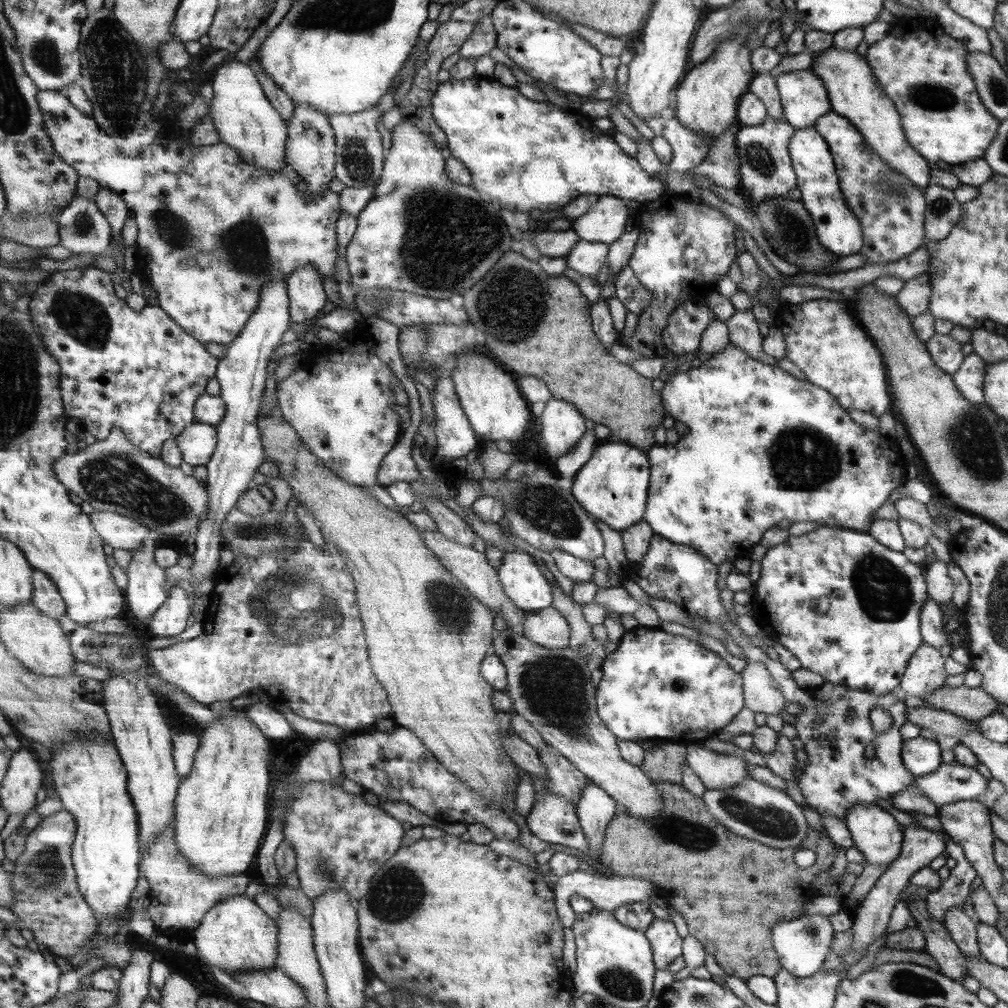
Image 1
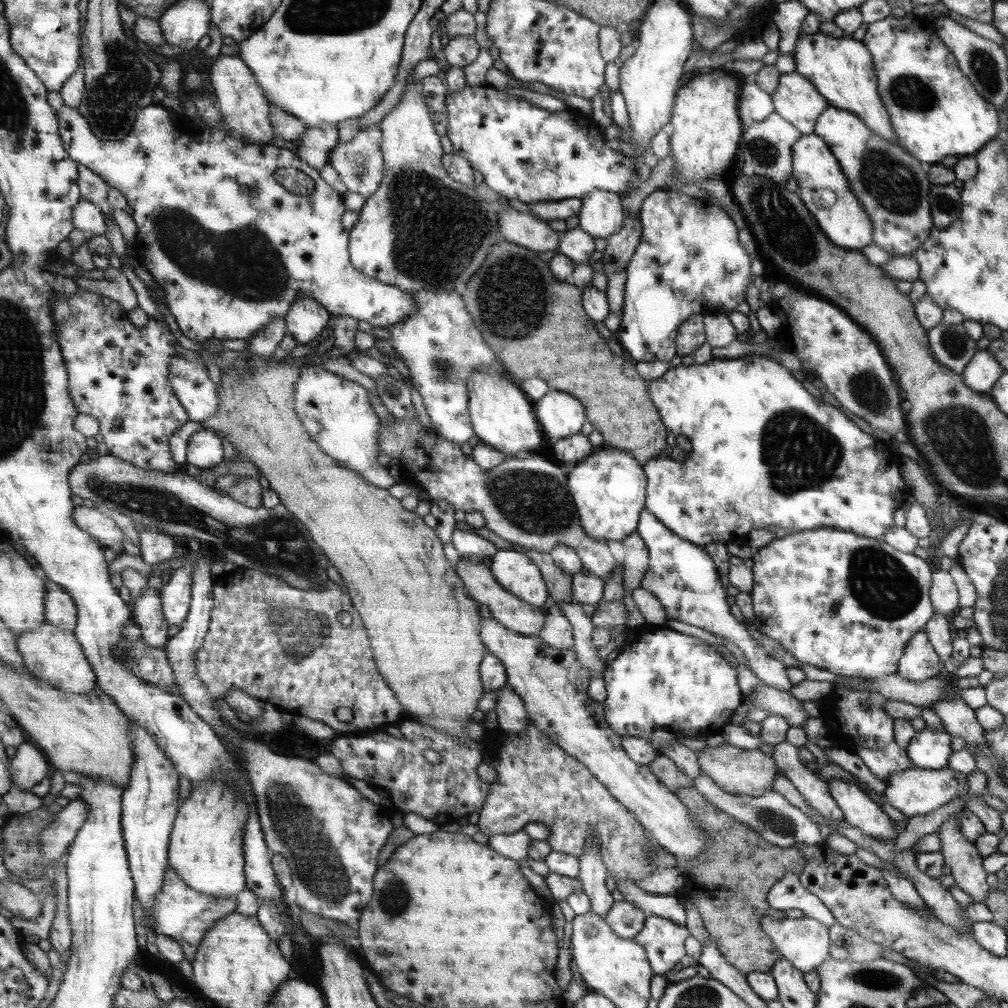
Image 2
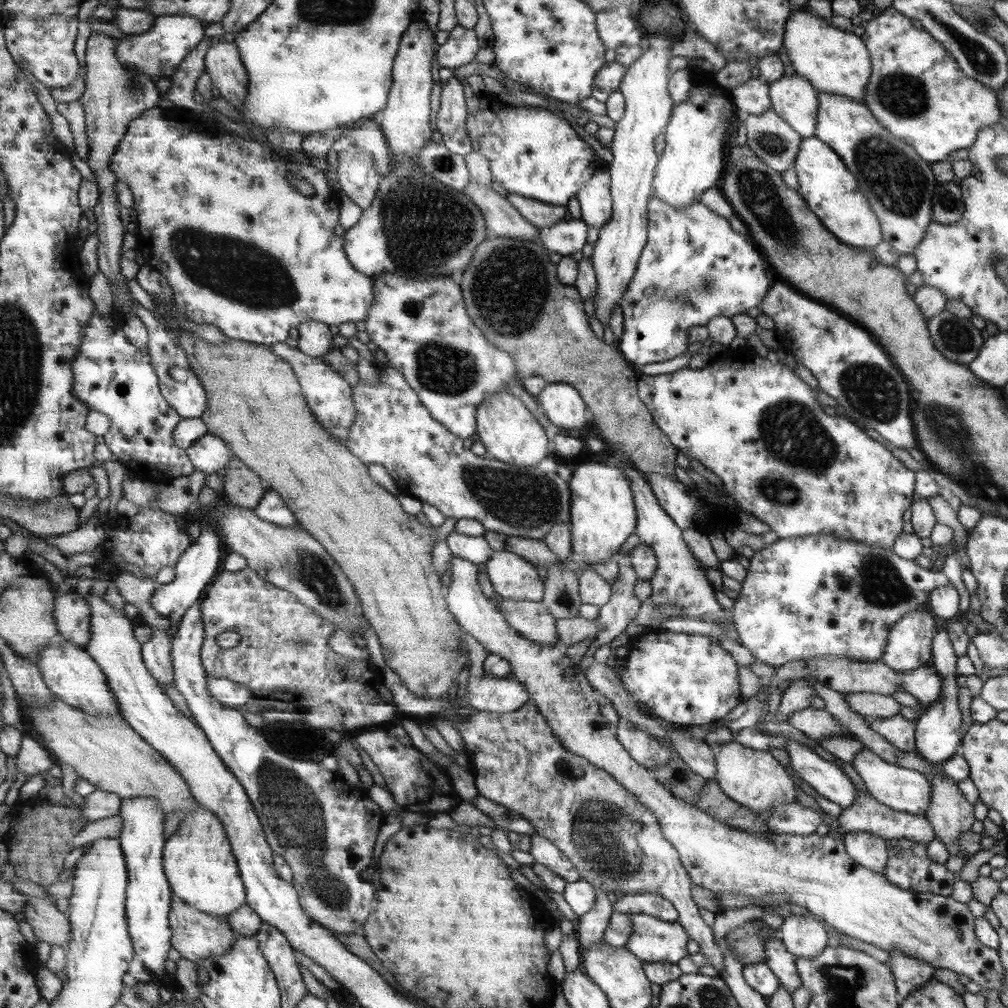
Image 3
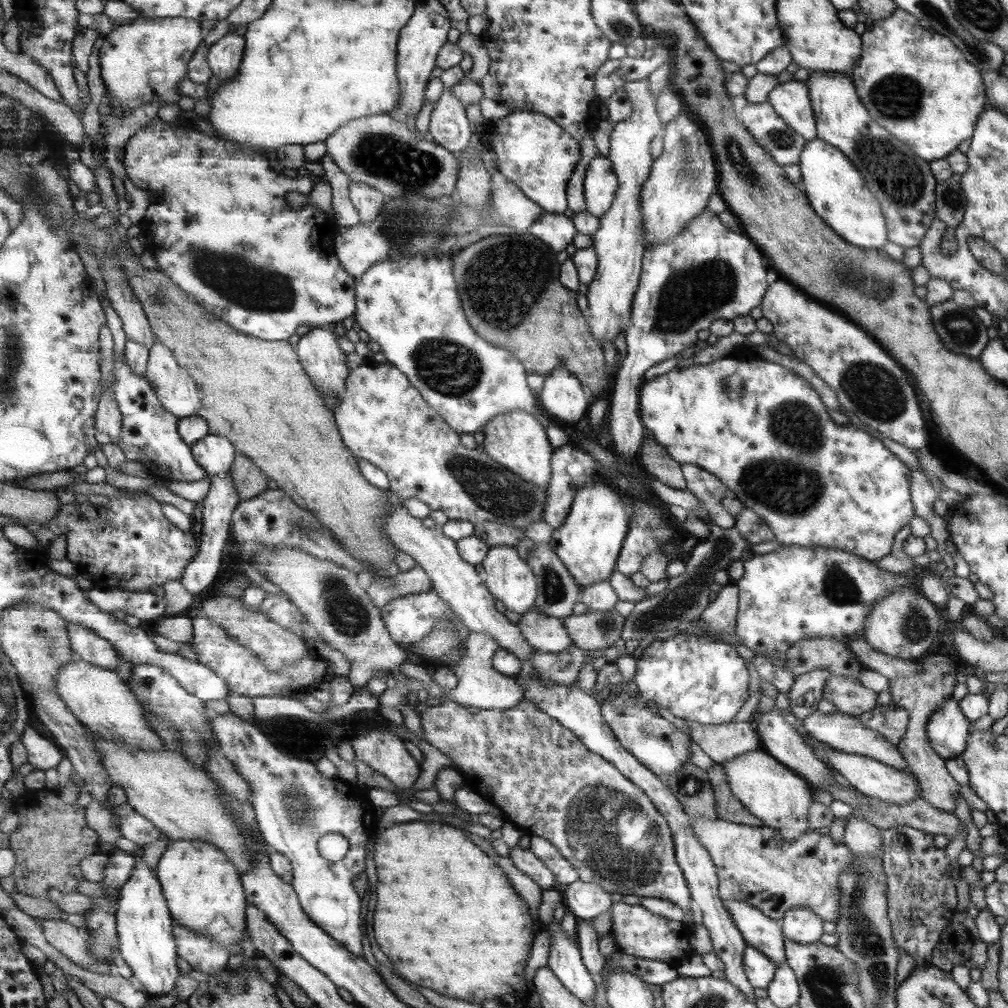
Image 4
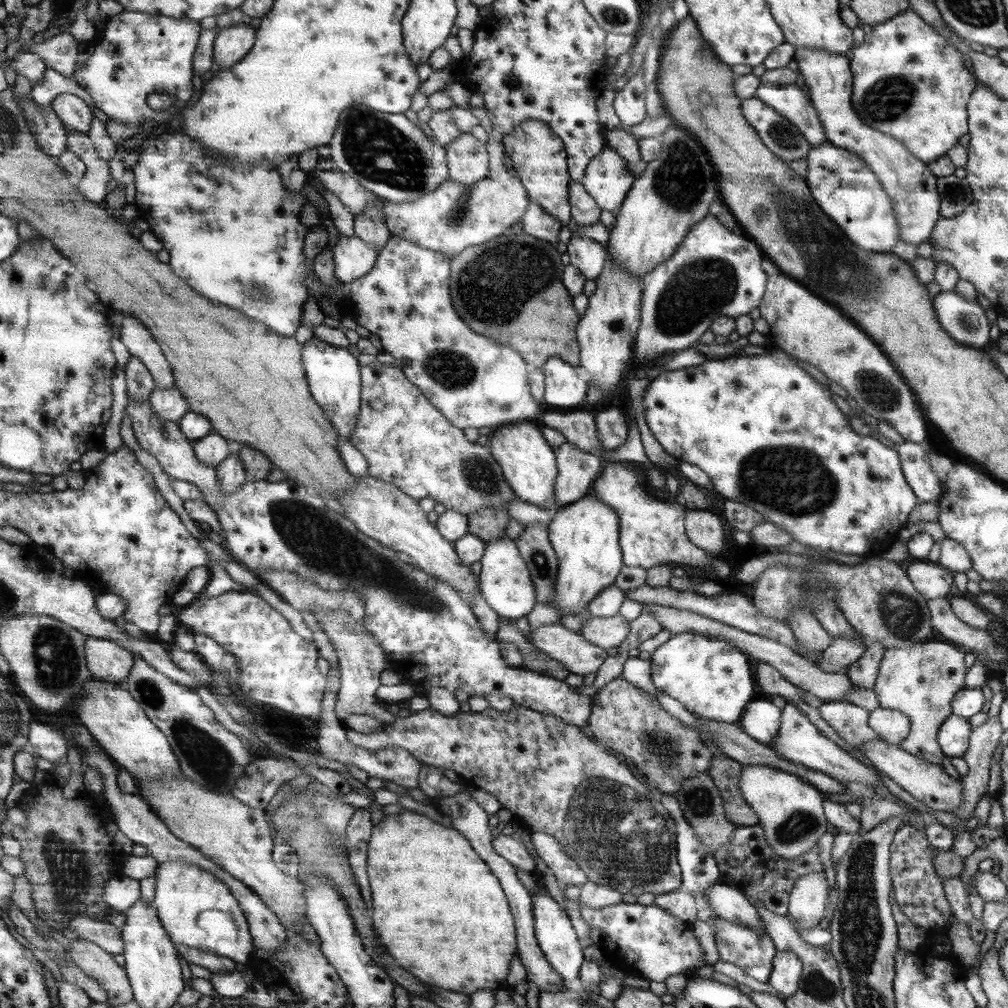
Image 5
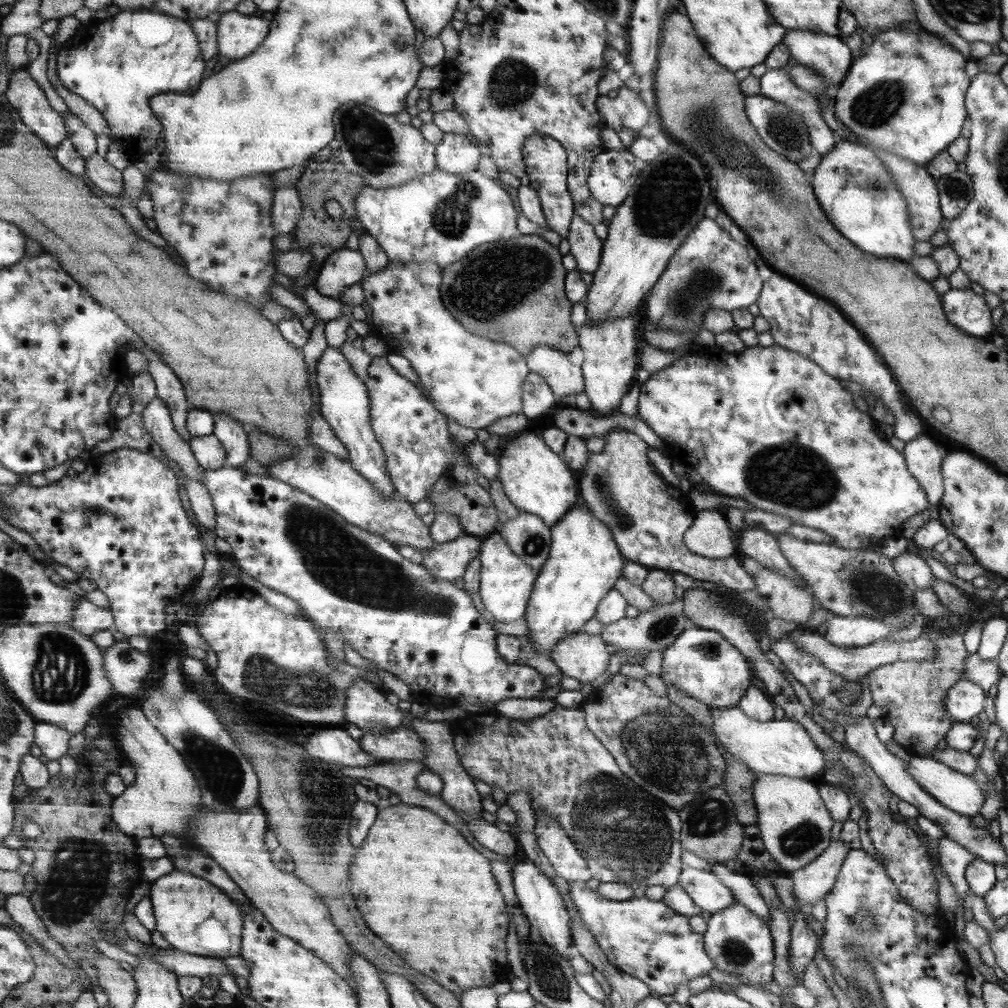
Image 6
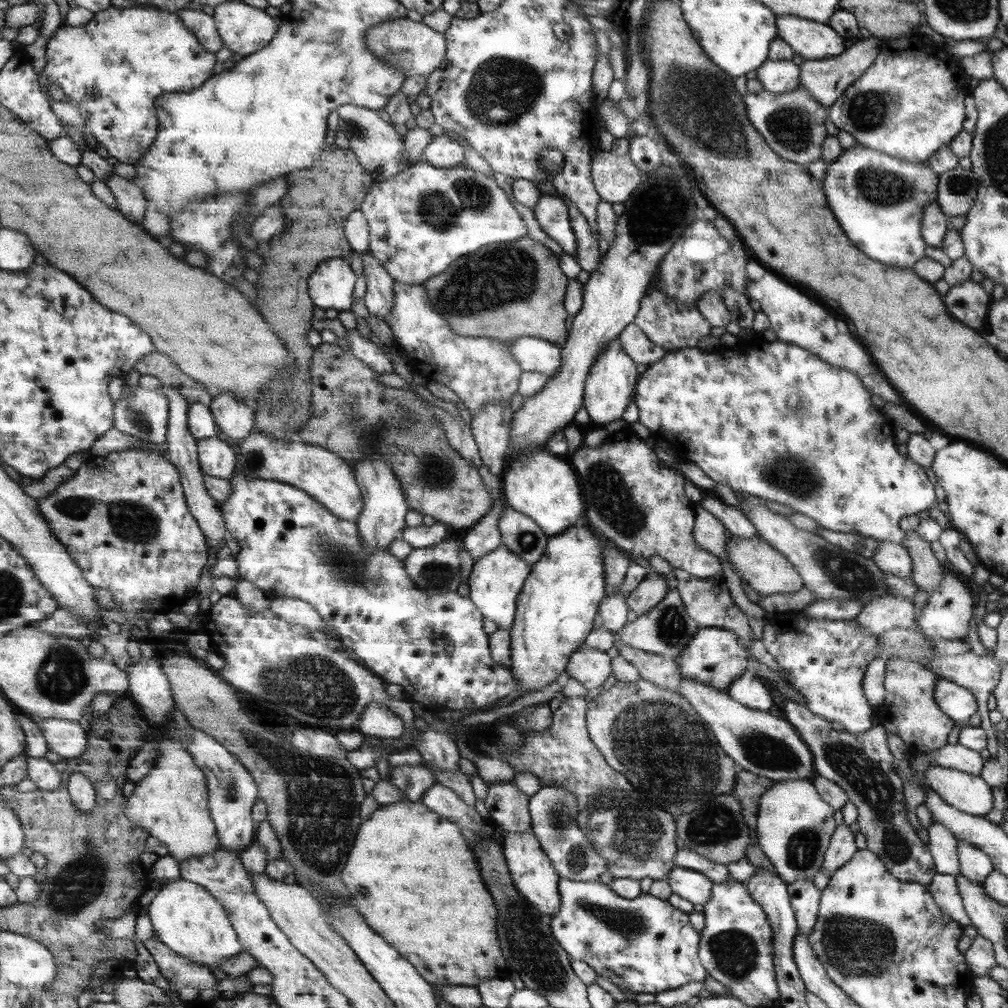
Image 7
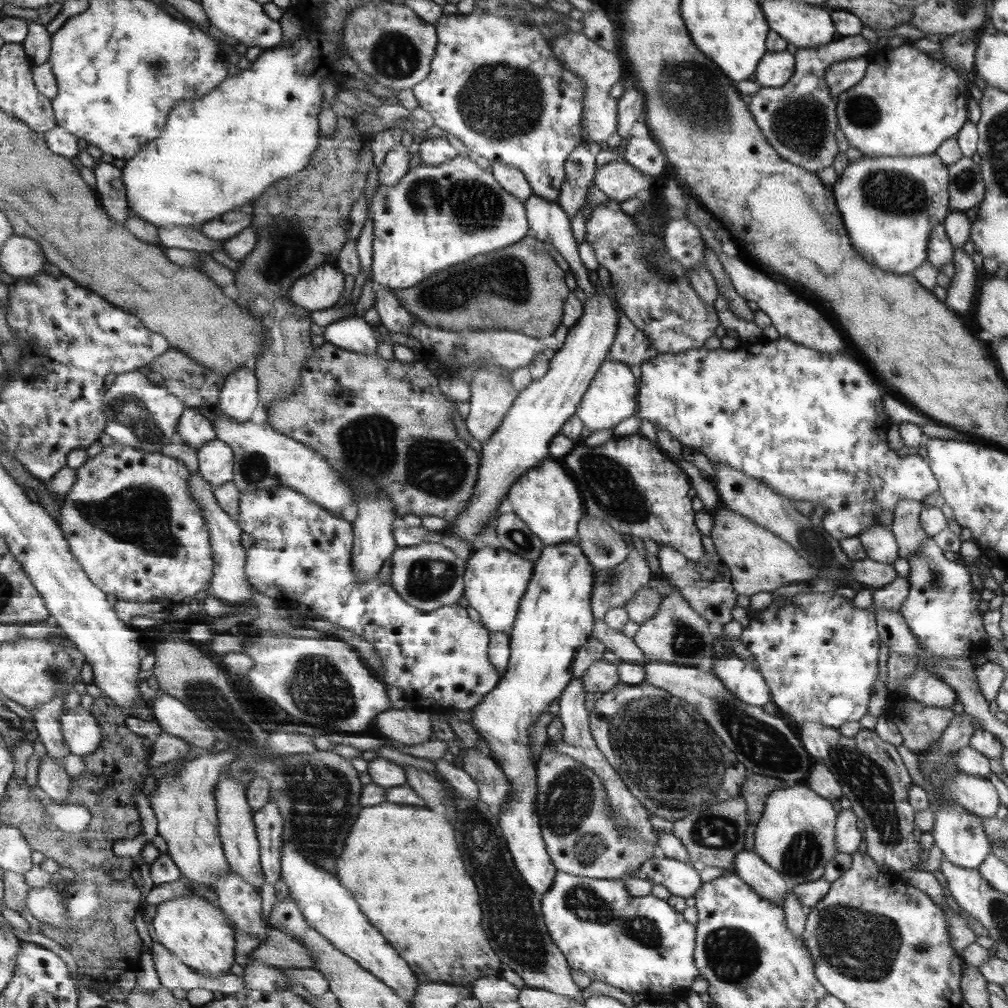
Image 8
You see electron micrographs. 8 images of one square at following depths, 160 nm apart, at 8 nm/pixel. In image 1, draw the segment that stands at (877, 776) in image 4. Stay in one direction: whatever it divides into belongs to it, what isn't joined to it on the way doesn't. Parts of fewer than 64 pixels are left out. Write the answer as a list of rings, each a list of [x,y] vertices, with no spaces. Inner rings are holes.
[[[953,762],[941,763],[937,770],[914,777],[912,786],[916,786],[939,810],[953,802],[975,800],[984,792],[987,780],[974,767]]]

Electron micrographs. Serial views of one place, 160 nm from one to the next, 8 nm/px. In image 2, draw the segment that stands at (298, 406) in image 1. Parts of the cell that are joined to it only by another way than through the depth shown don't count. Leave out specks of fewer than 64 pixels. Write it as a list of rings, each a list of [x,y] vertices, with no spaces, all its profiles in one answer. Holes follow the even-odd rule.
[[[303,366],[298,370],[294,411],[322,451],[333,457],[339,466],[355,472],[376,487],[387,489],[394,484],[389,469],[375,462],[377,416],[367,404],[367,392],[357,383],[339,378],[319,366]]]

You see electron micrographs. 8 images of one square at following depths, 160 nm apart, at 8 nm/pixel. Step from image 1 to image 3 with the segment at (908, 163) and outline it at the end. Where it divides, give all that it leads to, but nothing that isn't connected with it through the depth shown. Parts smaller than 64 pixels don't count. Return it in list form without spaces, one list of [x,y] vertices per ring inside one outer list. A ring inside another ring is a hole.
[[[805,5],[792,7],[787,15],[785,30],[782,34],[782,48],[791,62],[794,71],[800,77],[810,81],[818,92],[839,93],[863,103],[863,91],[871,72],[870,53],[865,42],[853,32],[843,32],[834,26],[828,19],[818,17]]]

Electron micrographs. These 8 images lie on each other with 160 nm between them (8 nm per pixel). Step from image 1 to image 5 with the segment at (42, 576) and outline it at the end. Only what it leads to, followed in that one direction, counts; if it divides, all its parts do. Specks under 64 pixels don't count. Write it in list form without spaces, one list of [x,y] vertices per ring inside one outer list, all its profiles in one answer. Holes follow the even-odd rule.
[[[88,637],[86,651],[90,671],[102,681],[120,684],[135,666],[133,653],[109,639]]]

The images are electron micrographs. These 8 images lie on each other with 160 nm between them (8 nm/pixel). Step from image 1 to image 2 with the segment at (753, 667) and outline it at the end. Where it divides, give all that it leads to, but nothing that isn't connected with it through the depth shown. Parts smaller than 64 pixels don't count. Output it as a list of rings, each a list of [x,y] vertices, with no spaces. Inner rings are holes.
[[[760,681],[757,690],[748,695],[744,705],[739,706],[738,710],[731,715],[729,723],[741,725],[749,707],[769,709],[771,715],[778,714],[780,717],[783,717],[790,727],[801,727],[808,718],[802,701],[793,698],[788,691],[777,690]]]

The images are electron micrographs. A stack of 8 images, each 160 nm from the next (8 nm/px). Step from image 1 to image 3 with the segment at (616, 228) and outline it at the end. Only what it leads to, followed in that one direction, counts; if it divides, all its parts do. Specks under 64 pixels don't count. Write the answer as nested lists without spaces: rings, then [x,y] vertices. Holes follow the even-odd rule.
[[[601,167],[577,192],[580,219],[587,226],[599,228],[610,219],[610,176],[608,167]]]

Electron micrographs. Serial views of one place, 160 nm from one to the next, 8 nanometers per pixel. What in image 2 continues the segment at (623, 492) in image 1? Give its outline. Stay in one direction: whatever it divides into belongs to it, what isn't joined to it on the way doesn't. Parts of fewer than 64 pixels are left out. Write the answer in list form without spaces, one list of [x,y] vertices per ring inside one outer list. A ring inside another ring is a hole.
[[[609,447],[595,449],[589,456],[577,463],[573,470],[566,474],[566,478],[570,495],[573,497],[574,506],[578,511],[581,527],[587,536],[597,542],[622,541],[626,536],[637,531],[638,516],[645,506],[646,474],[629,452]]]

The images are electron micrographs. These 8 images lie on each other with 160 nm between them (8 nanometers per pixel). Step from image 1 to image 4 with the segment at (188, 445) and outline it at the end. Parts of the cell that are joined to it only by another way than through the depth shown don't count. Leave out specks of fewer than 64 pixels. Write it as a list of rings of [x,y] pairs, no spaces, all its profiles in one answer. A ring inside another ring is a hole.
[[[217,434],[207,435],[192,448],[195,460],[201,464],[201,468],[207,470],[207,474],[211,477],[228,475],[239,454],[239,450],[227,437]]]

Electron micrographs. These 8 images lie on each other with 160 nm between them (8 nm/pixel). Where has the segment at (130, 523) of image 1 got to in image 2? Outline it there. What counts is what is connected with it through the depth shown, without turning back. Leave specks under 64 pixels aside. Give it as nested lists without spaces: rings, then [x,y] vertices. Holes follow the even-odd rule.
[[[76,506],[74,519],[79,528],[91,533],[91,536],[94,536],[104,546],[121,547],[121,538],[124,536],[123,532],[121,532],[113,519],[107,516],[106,513],[98,510],[95,506]]]

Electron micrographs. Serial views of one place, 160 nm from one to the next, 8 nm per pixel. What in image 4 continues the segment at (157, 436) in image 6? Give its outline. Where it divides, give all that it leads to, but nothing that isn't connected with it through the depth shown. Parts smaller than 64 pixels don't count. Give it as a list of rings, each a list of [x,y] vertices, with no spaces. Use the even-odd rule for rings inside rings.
[[[155,338],[155,347],[149,349],[149,355],[146,379],[155,388],[163,407],[180,419],[197,415],[202,407],[202,394],[196,380],[178,364],[174,352]]]

